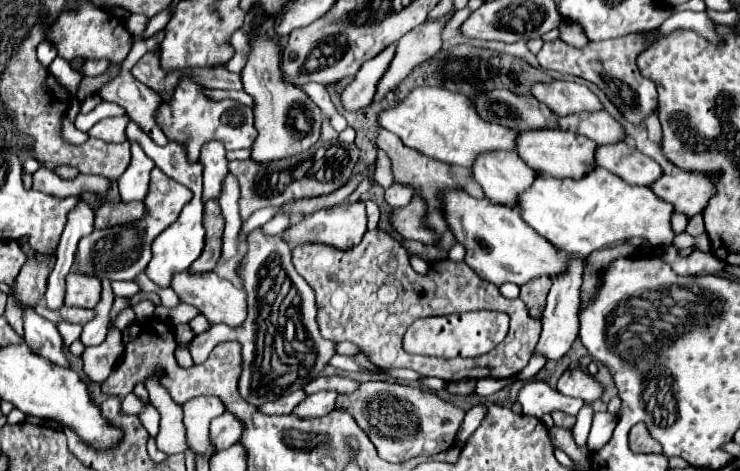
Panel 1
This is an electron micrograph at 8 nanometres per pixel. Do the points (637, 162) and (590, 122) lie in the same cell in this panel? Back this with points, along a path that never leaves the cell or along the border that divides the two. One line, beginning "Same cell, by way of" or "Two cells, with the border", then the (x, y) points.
Two cells, with the border (596, 145), (608, 145), (612, 142), (624, 141), (628, 139)

